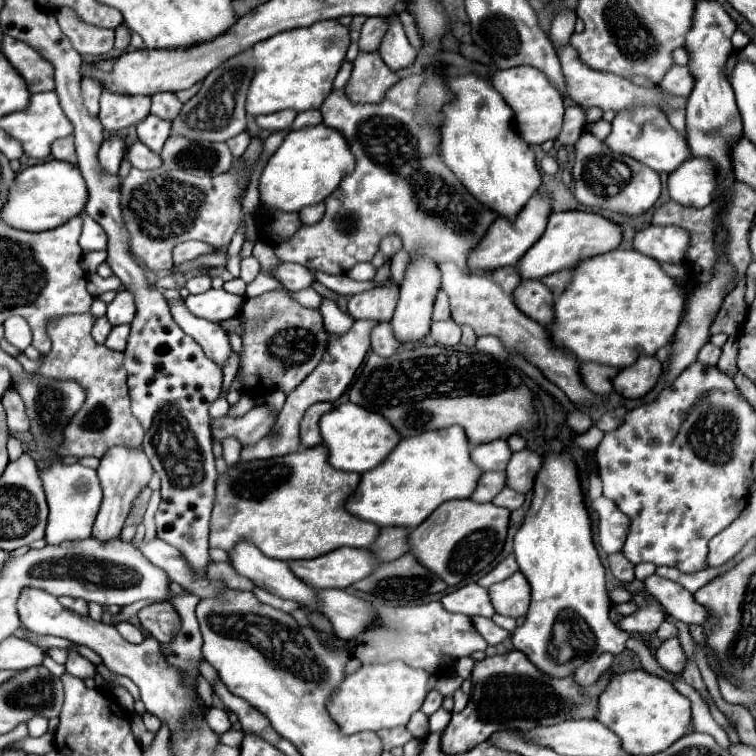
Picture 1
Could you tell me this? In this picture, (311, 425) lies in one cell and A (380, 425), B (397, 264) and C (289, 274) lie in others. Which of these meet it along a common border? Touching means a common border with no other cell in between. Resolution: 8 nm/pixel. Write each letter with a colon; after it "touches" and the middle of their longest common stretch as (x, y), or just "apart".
A: touches (318, 424)
B: apart
C: apart

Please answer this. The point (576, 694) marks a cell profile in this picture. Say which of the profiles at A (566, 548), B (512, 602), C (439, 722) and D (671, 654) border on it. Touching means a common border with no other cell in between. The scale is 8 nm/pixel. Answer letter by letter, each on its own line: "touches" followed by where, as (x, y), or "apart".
A: touches (538, 667)
B: apart
C: touches (448, 723)
D: apart

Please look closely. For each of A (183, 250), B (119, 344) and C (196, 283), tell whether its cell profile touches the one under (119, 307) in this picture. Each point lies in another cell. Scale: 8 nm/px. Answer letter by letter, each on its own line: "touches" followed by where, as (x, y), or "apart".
A: apart
B: touches (121, 324)
C: apart

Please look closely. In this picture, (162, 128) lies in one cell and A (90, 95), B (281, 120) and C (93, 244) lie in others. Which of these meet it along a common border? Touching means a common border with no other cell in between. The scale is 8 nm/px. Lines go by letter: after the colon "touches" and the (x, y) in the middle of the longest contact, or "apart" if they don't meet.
A: apart
B: apart
C: apart

